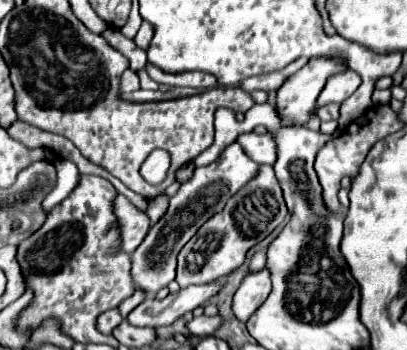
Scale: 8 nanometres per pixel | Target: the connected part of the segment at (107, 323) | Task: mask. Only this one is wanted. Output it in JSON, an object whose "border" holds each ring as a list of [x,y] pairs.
{"border":[[[108,310],[108,312],[104,312],[104,314],[98,318],[98,330],[100,330],[102,334],[110,334],[112,328],[116,328],[120,322],[122,322],[120,312],[118,312],[118,310]]]}

